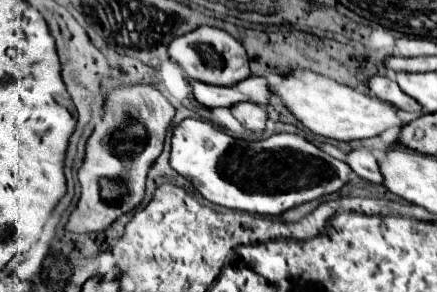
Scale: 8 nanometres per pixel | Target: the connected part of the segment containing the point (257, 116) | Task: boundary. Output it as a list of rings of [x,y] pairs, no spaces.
[[[241,102],[235,104],[231,108],[233,116],[251,132],[261,132],[265,128],[265,120],[267,120],[267,112],[263,106],[253,104],[253,102]]]

